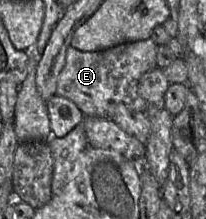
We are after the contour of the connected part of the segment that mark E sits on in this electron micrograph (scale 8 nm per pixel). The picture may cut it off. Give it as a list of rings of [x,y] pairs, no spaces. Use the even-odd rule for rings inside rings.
[[[152,38],[123,43],[106,50],[94,52],[83,52],[69,46],[64,67],[57,81],[56,93],[74,102],[87,117],[108,118],[110,106],[117,103],[123,103],[134,111],[146,112],[149,103],[138,93],[138,85],[145,73],[158,66],[156,49],[157,45]]]

